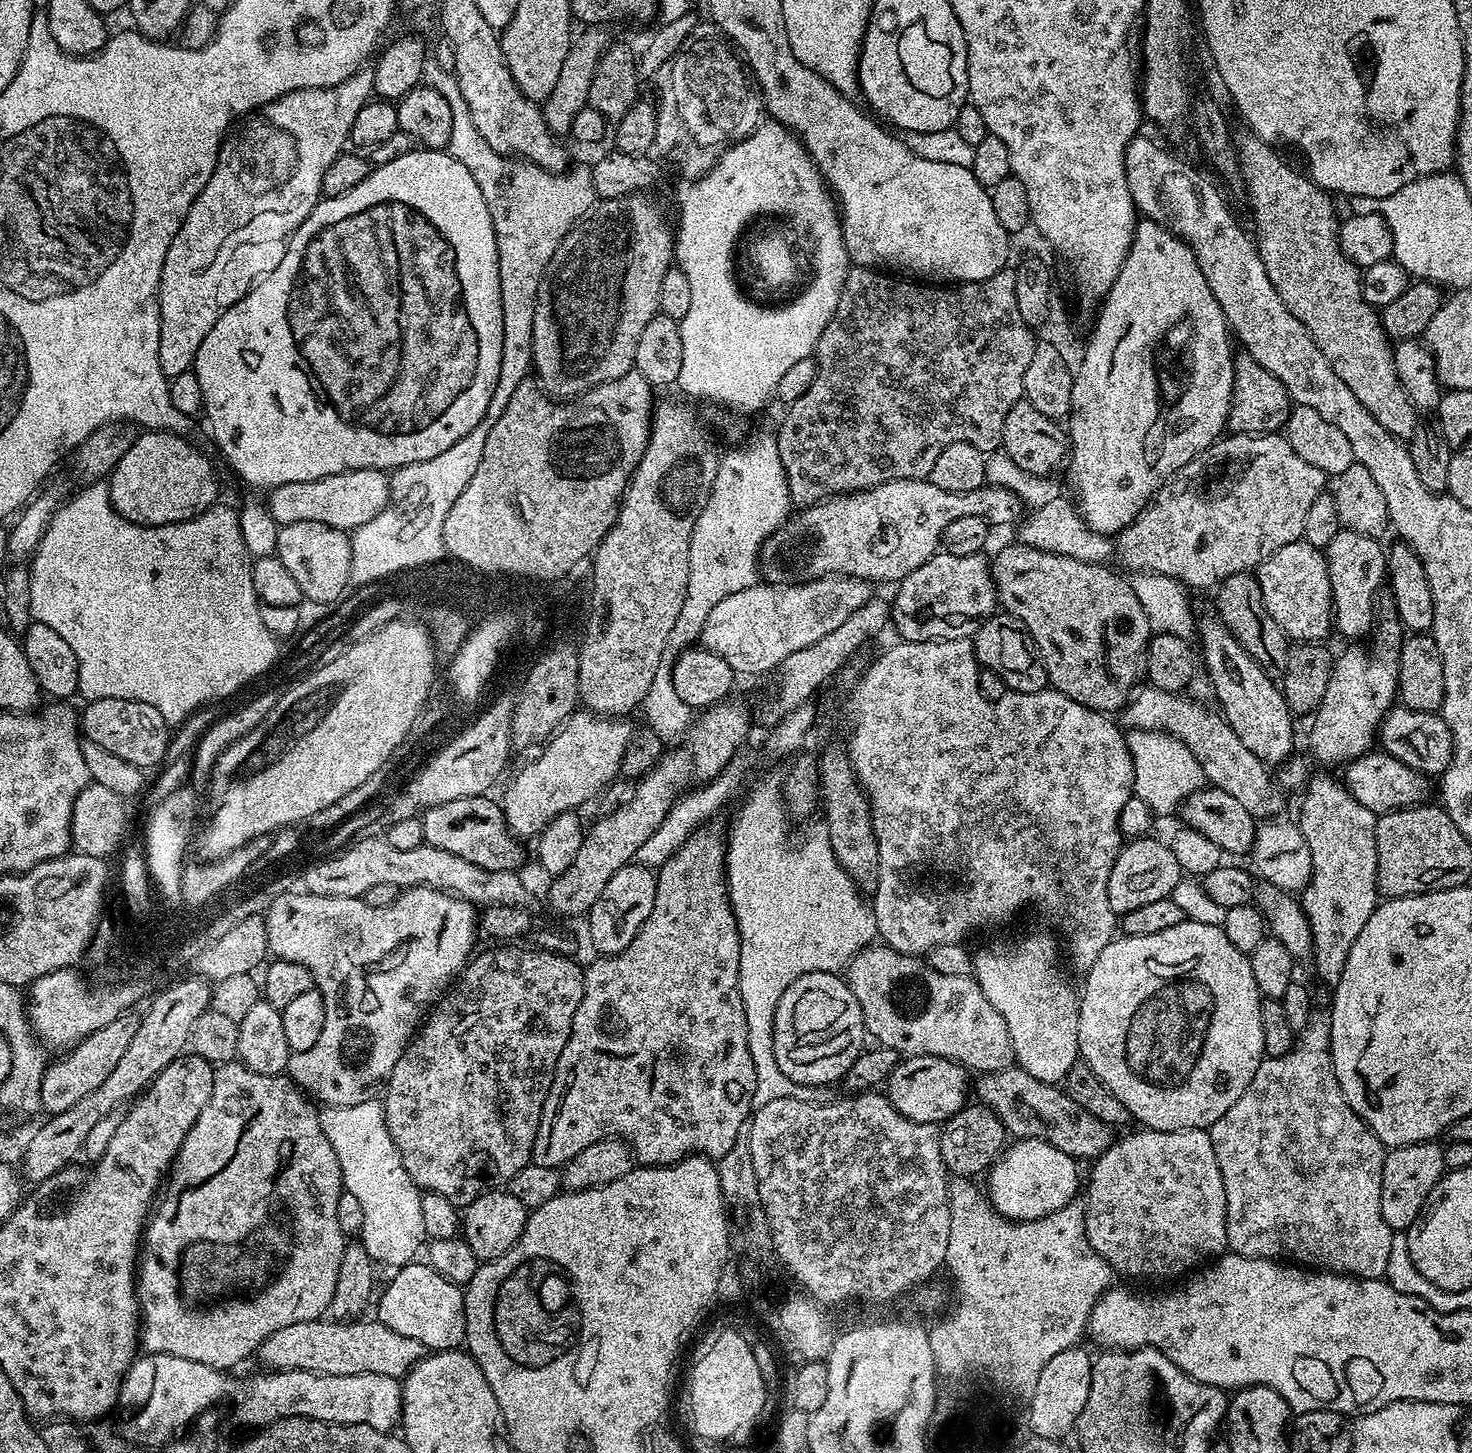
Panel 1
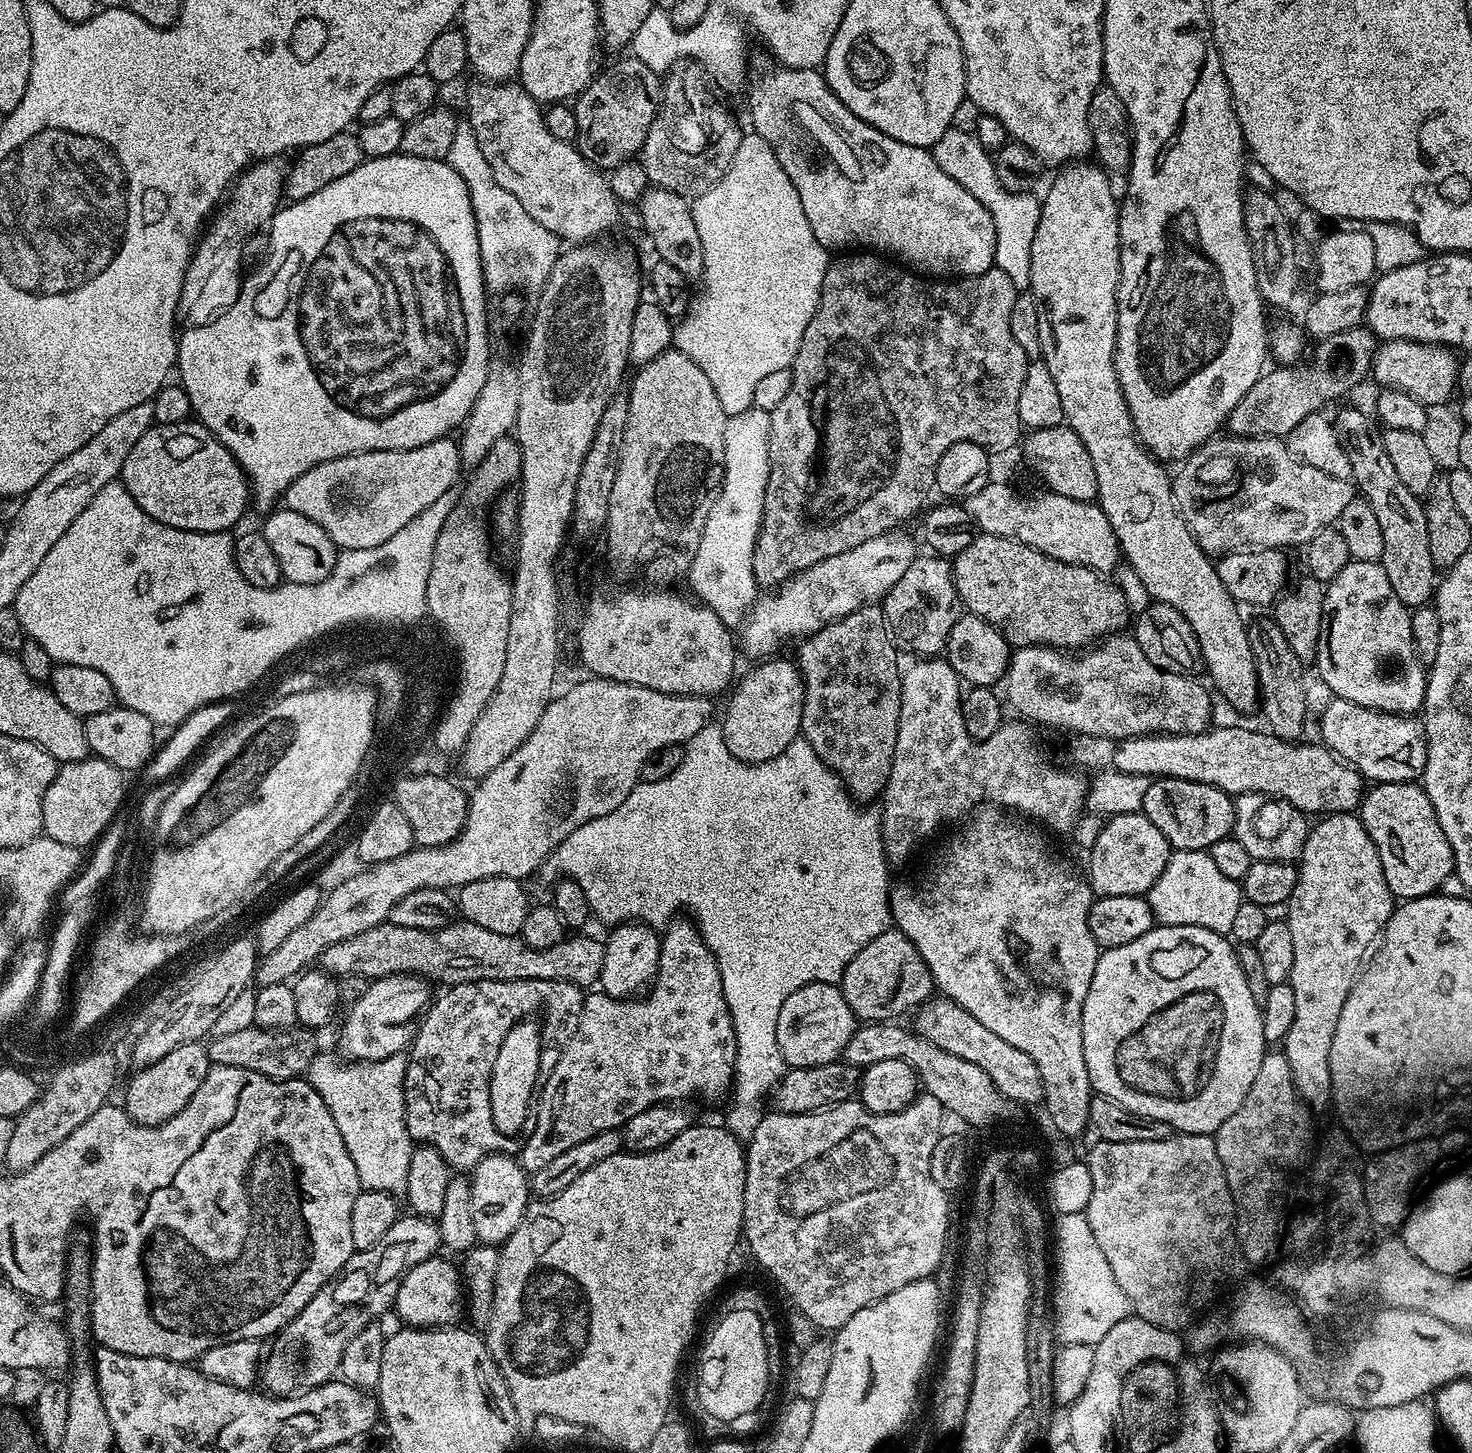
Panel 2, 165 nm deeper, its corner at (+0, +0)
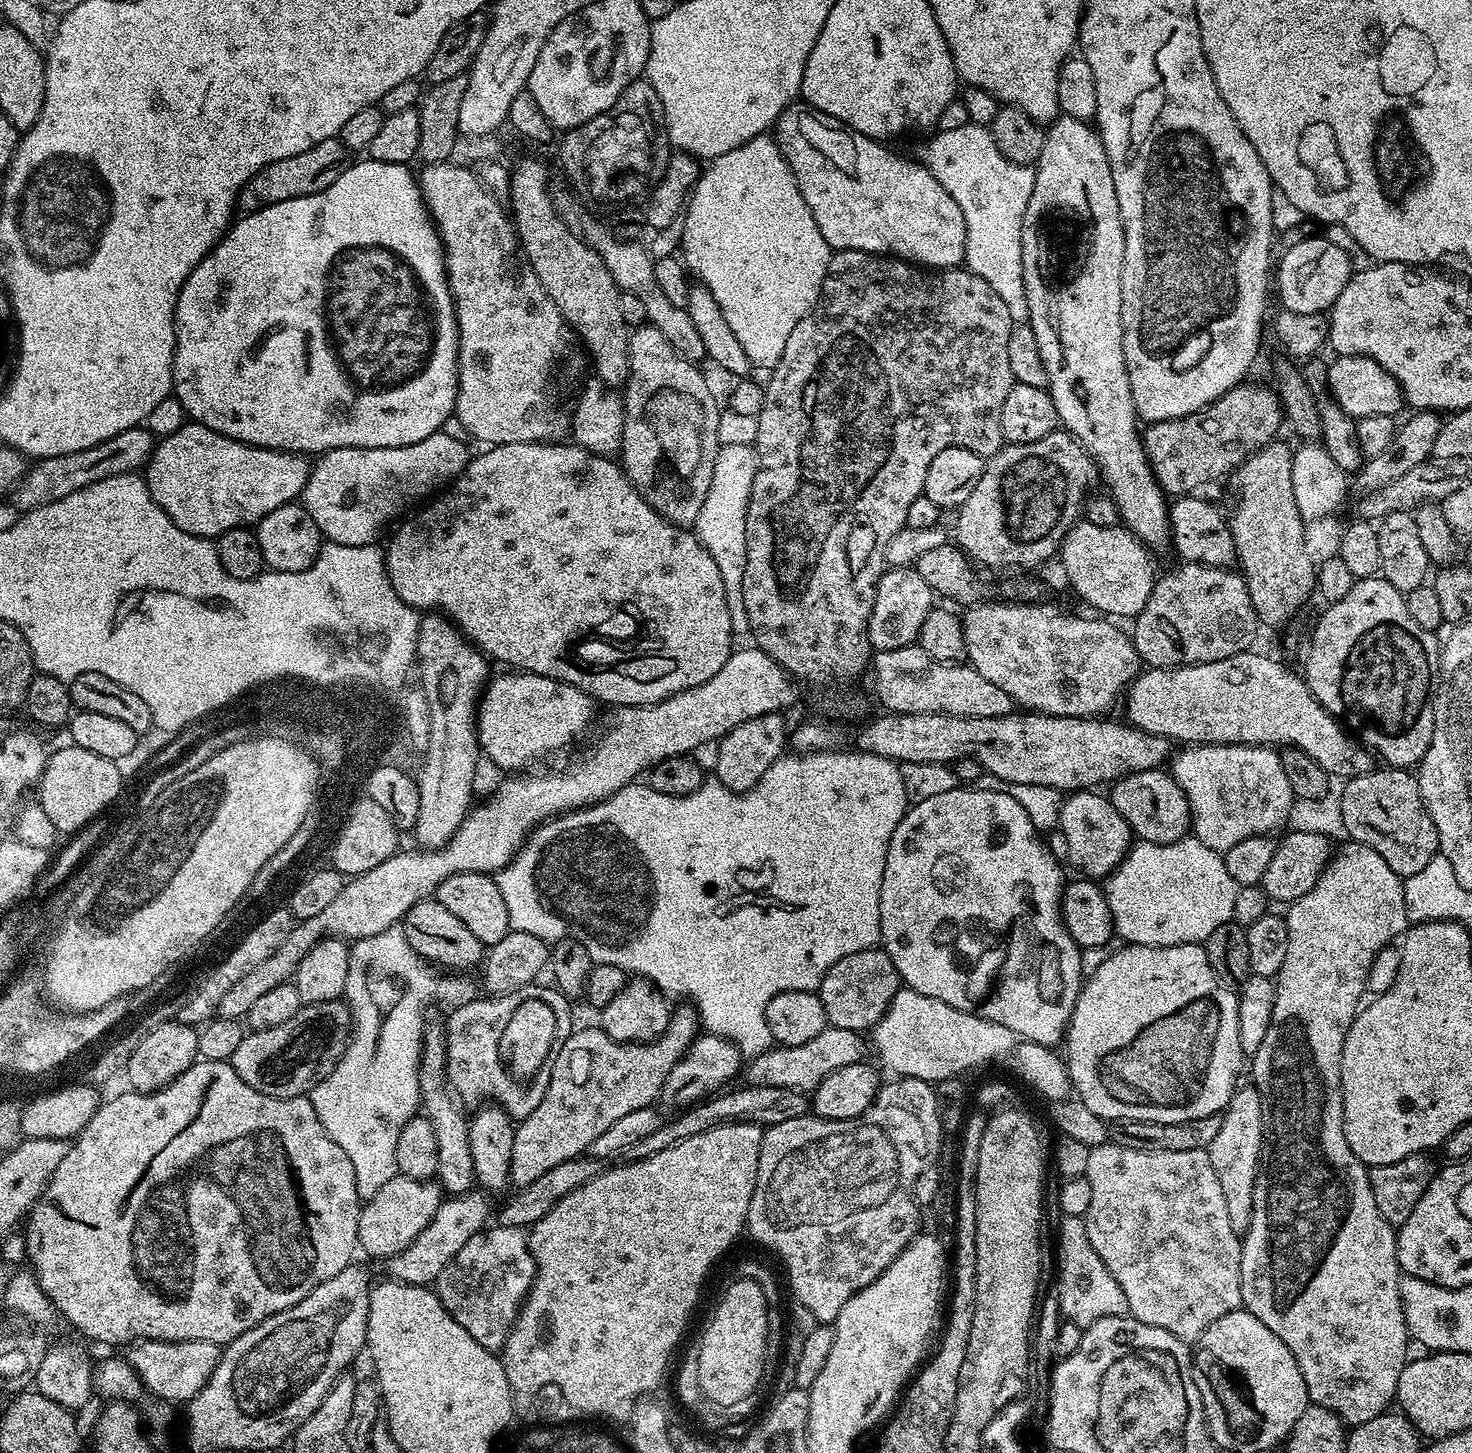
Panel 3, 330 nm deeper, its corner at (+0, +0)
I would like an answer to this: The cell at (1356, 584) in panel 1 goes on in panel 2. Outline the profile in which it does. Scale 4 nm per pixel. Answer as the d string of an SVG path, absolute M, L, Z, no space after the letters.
M1349 560L1338 576L1329 580L1324 589L1322 626L1316 647L1314 671L1320 675L1325 689L1337 700L1349 700L1358 706L1379 712L1416 714L1423 709L1428 685L1426 666L1418 658L1410 634L1410 609L1398 600L1381 561Z

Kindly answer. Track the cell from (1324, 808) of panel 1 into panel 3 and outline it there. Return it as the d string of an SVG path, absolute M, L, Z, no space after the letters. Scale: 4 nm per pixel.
M1348 842L1345 848L1337 847L1326 870L1318 882L1314 882L1314 890L1310 894L1302 894L1292 904L1287 905L1288 941L1286 942L1286 962L1282 962L1282 970L1274 979L1276 982L1276 1001L1274 1014L1270 1018L1270 1030L1266 1030L1266 1038L1262 1038L1262 1046L1250 1058L1252 1064L1252 1080L1262 1102L1262 1122L1264 1123L1264 1148L1260 1151L1261 1171L1256 1173L1254 1186L1254 1206L1248 1231L1243 1233L1240 1249L1242 1250L1242 1305L1262 1326L1274 1330L1282 1342L1286 1342L1286 1350L1294 1354L1294 1362L1298 1362L1298 1370L1302 1370L1302 1382L1306 1382L1308 1399L1313 1404L1330 1410L1339 1416L1345 1425L1355 1426L1362 1422L1370 1422L1370 1418L1378 1418L1389 1411L1396 1399L1398 1374L1402 1374L1405 1364L1410 1359L1408 1344L1410 1337L1406 1318L1402 1310L1400 1297L1400 1263L1396 1261L1397 1229L1382 1214L1378 1214L1378 1206L1374 1206L1374 1190L1370 1190L1368 1168L1350 1150L1350 1142L1346 1142L1344 1129L1344 1099L1342 1098L1342 1082L1340 1067L1342 1066L1342 1046L1346 1042L1346 1034L1354 1022L1357 1012L1365 999L1364 987L1368 984L1368 975L1372 972L1372 963L1376 955L1391 942L1392 939L1403 937L1410 921L1403 901L1404 880L1390 866L1386 866L1382 854L1378 850L1370 850L1370 846Z

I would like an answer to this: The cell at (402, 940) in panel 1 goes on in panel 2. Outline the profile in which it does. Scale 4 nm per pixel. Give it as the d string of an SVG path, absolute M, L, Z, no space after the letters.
M383 976L371 981L367 987L353 1002L340 1032L339 1055L352 1062L381 1060L404 1052L412 1043L418 1017L429 1007L434 996L428 989L431 988L429 981L423 976Z

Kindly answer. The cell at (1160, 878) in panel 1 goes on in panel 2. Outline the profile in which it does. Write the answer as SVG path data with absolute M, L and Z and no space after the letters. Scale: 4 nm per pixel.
M1143 811L1120 812L1105 819L1097 841L1087 853L1086 879L1096 896L1144 896L1158 880L1158 874L1166 868L1169 855L1167 838L1154 822L1150 822L1150 818L1144 816Z

